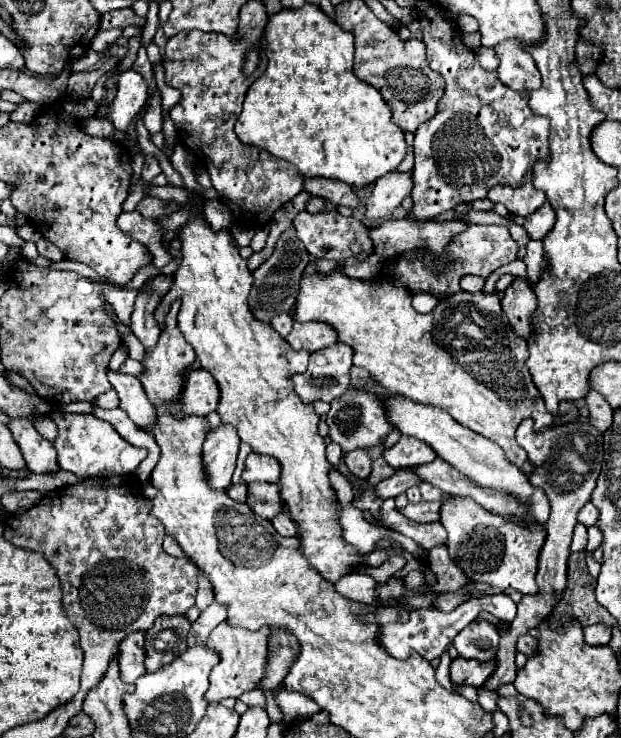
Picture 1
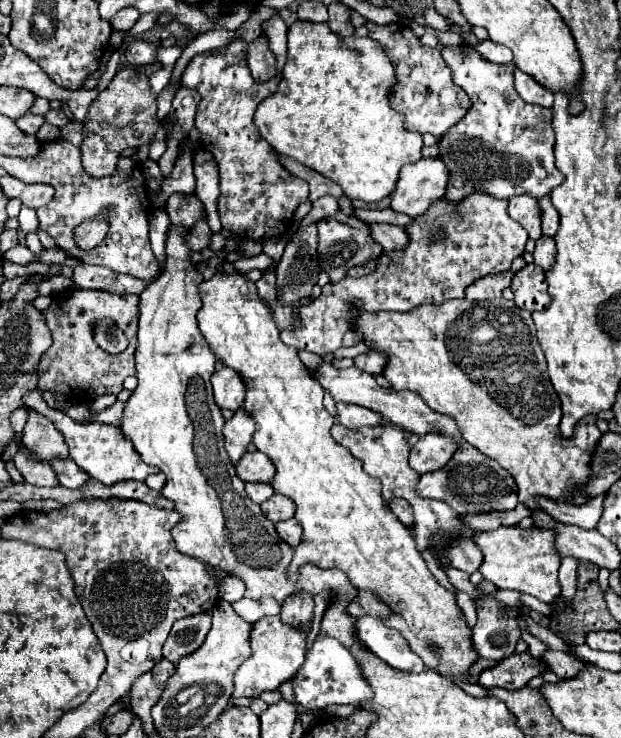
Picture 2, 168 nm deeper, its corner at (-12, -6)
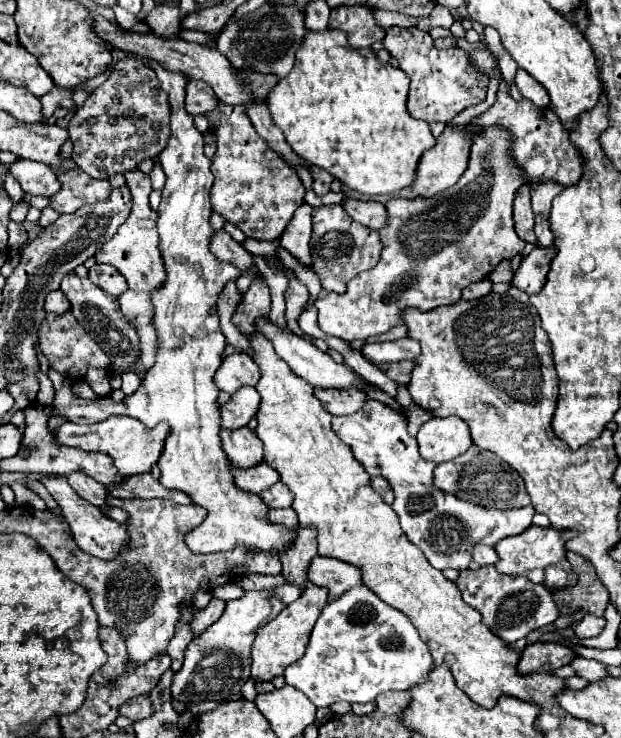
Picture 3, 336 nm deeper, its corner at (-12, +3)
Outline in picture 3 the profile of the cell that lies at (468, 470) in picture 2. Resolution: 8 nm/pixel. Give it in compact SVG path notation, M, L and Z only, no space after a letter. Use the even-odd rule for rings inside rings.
M472 445L472 449L468 449L468 453L456 457L452 461L440 463L436 467L434 481L436 481L438 489L452 493L464 501L484 505L484 507L514 509L514 507L530 505L530 495L524 487L522 477L506 461L502 461L494 453L488 453L476 445Z

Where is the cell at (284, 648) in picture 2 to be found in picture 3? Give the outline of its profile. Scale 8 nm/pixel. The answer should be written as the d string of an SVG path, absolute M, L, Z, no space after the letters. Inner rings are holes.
M306 581L304 595L298 601L290 603L276 619L266 623L258 631L254 647L252 647L252 677L256 681L272 681L272 677L282 675L288 665L292 665L294 661L298 661L304 655L306 645L310 641L312 627L314 627L316 619L320 617L326 603L328 603L328 589L322 589L322 587Z

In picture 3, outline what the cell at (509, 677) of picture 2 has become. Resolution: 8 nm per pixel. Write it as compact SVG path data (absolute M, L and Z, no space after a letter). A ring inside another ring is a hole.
M532 643L522 651L518 671L556 671L558 667L570 665L578 653L564 643Z

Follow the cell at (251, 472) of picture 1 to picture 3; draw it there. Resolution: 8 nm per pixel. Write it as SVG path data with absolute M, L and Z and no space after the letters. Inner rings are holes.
M248 427L222 429L222 449L236 467L252 467L262 461L262 441Z

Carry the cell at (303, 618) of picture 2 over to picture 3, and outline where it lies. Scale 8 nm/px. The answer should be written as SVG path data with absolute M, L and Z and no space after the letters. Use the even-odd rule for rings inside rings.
M298 527L292 543L282 553L282 575L288 579L288 583L296 583L304 587L306 571L316 555L316 529L314 527Z

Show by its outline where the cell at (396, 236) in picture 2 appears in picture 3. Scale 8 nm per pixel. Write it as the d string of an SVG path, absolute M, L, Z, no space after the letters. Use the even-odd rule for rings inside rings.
M344 197L342 207L354 221L360 221L362 225L368 225L370 229L376 231L382 229L386 221L386 207L376 201L358 201L358 199Z

